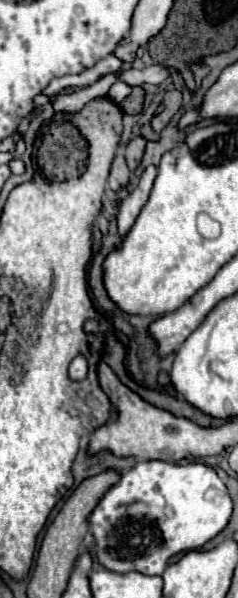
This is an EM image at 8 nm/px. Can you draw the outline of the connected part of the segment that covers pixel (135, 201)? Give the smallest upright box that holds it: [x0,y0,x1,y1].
[117,166,157,238]

